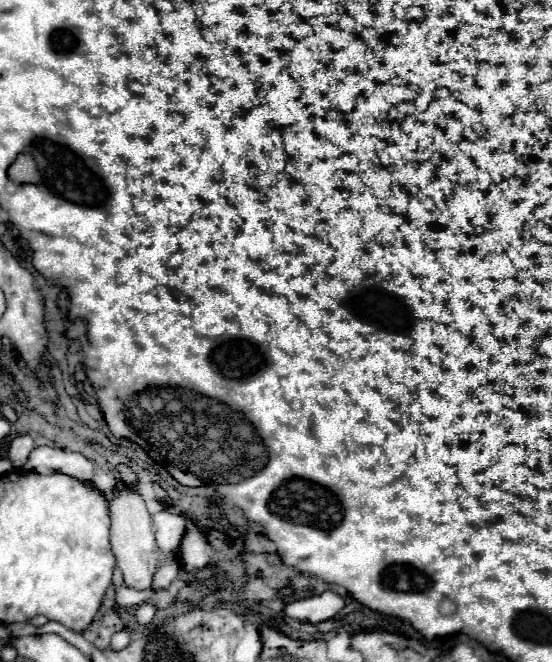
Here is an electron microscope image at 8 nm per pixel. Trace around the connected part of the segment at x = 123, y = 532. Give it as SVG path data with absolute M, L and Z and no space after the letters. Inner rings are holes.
M120 463L116 469L120 473L120 481L116 489L106 497L110 517L112 517L112 527L110 527L112 551L118 567L124 573L126 587L144 591L144 589L150 589L152 575L156 571L156 537L152 531L152 515L138 491L138 477L134 469L130 469L130 465L126 463Z

